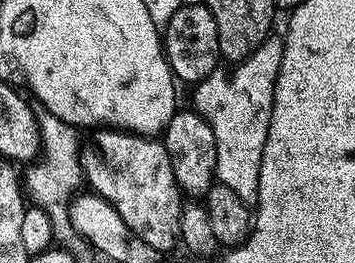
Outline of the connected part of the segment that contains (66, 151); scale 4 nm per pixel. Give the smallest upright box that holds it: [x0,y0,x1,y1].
[23,100,84,242]

